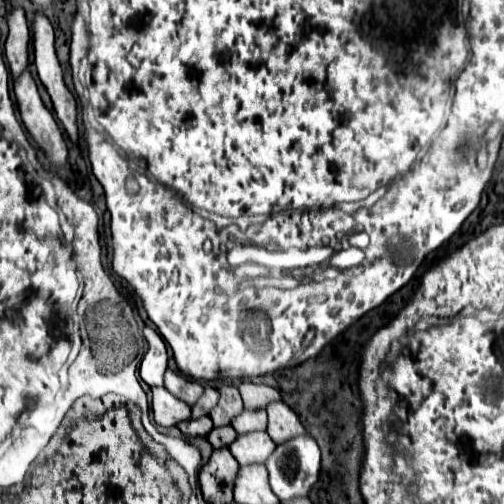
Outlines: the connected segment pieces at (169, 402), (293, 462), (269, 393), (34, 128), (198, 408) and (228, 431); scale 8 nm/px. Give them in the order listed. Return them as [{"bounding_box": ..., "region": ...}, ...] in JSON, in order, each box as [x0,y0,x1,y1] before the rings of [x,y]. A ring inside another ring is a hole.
[{"bounding_box":[151,386,191,426],"region":[[[151,386],[153,394],[153,418],[161,426],[175,426],[177,422],[191,418],[191,406],[173,396],[165,386]]]},{"bounding_box":[265,434,321,500],"region":[[[299,434],[293,436],[291,440],[279,444],[273,454],[267,458],[265,468],[269,472],[269,486],[273,494],[279,500],[289,500],[297,496],[307,496],[309,488],[317,482],[319,478],[319,468],[321,468],[321,458],[319,458],[319,446],[309,434]]]},{"bounding_box":[237,380,281,408],"region":[[[239,380],[237,388],[239,388],[243,404],[247,408],[265,408],[267,402],[281,398],[279,392],[267,384],[255,384],[249,380]]]},{"bounding_box":[13,70,67,166],"region":[[[25,70],[13,84],[15,100],[19,106],[21,120],[29,134],[35,138],[35,142],[45,150],[49,160],[57,166],[67,162],[67,146],[61,136],[61,130],[53,118],[53,114],[45,108],[41,102],[41,96],[37,92],[37,84],[31,78],[31,72]]]},{"bounding_box":[193,386,217,418],"region":[[[203,386],[201,398],[193,404],[193,418],[199,418],[201,414],[209,414],[209,410],[217,404],[217,390],[213,386]]]},{"bounding_box":[207,426,237,448],"region":[[[221,426],[221,428],[213,428],[207,434],[207,440],[211,442],[213,448],[221,448],[221,446],[229,446],[229,442],[233,442],[235,436],[237,432],[231,426]]]}]

